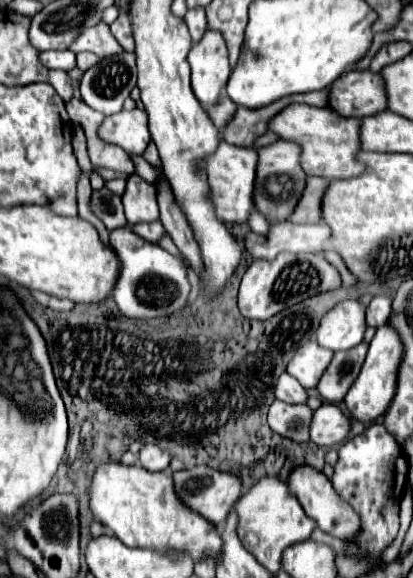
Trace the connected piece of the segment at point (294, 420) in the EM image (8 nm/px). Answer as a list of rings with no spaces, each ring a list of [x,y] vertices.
[[[279,399],[269,407],[269,427],[297,443],[309,441],[309,419],[313,417],[313,409],[309,405],[289,405]]]

